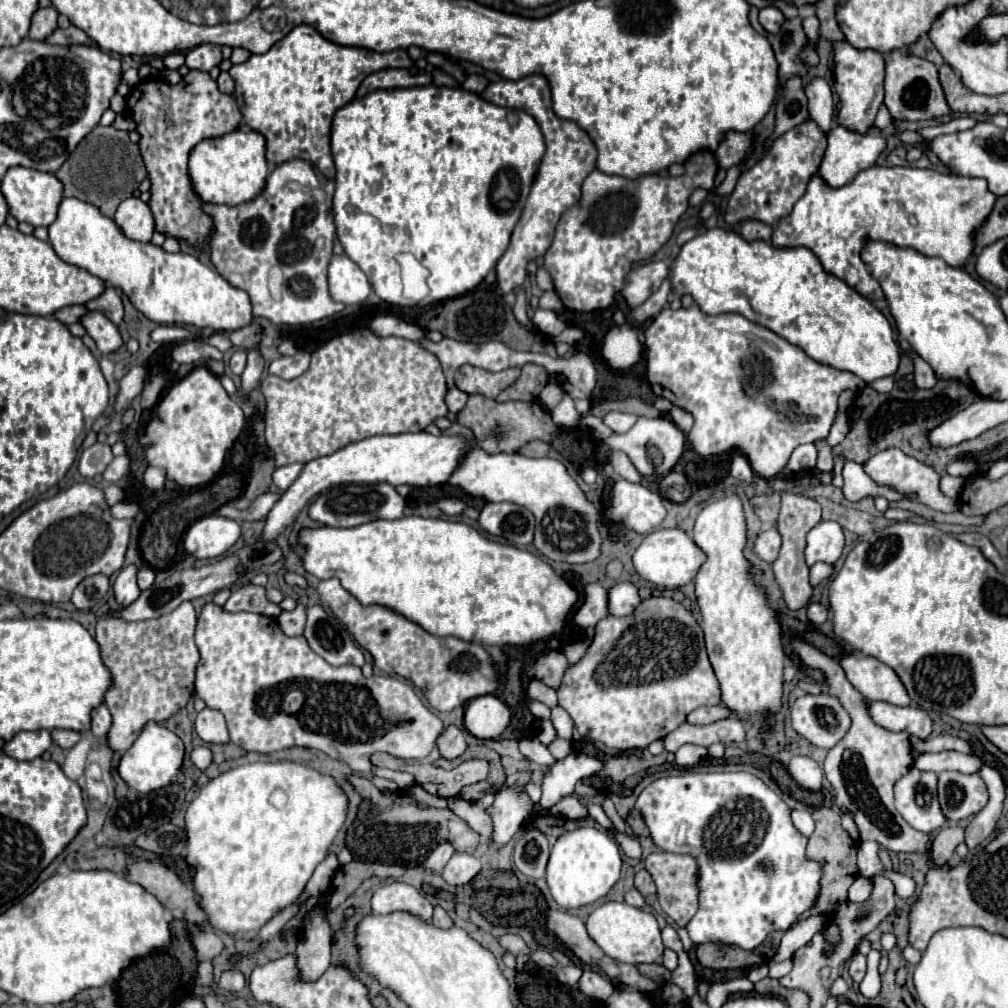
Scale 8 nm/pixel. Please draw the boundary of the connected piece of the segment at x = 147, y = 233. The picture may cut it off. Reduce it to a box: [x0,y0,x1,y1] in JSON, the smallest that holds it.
[115,198,155,242]

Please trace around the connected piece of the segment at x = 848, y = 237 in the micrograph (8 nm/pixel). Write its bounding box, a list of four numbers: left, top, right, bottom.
[771,166,997,300]

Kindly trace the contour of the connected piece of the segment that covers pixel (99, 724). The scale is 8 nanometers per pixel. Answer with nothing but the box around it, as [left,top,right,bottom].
[91,706,111,740]

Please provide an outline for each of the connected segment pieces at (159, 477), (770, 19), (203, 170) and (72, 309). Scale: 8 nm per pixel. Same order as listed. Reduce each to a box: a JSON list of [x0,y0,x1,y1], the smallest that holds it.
[[145,466,167,490],[759,6,785,36],[189,130,269,204],[55,306,89,326]]

